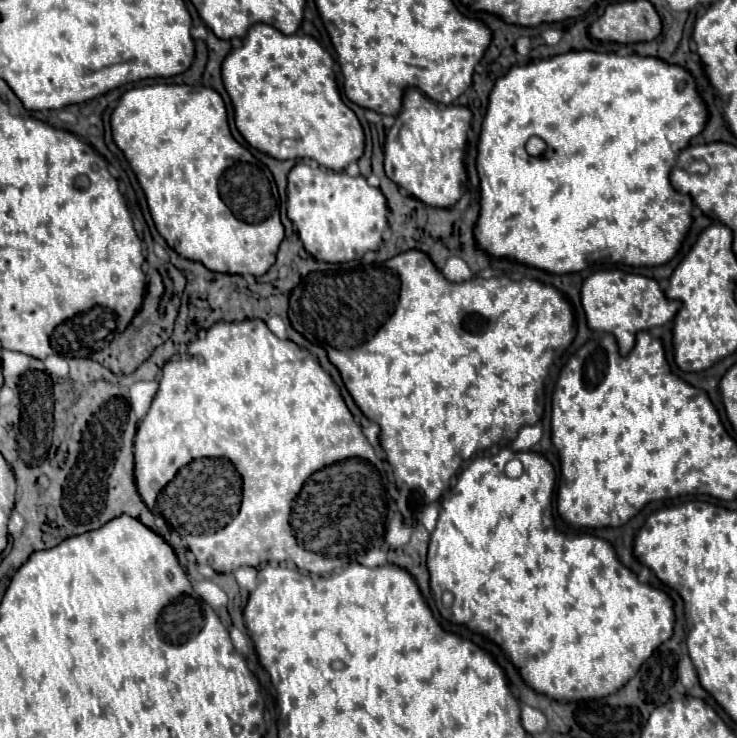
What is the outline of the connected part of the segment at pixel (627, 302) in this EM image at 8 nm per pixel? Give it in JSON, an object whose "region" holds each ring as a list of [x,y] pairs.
{"region":[[[599,270],[591,274],[581,286],[581,304],[589,328],[613,334],[621,356],[631,352],[637,332],[669,322],[679,310],[679,302],[667,300],[655,280],[639,274],[627,274],[623,270]]]}

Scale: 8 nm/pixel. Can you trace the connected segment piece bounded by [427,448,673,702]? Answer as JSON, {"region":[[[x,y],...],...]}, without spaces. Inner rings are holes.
{"region":[[[501,448],[499,454],[489,456],[489,458],[477,458],[469,464],[469,468],[465,468],[461,472],[461,476],[457,478],[457,484],[453,486],[453,490],[443,498],[441,502],[441,510],[439,510],[439,518],[437,518],[437,526],[431,534],[431,542],[429,542],[429,552],[427,552],[427,566],[429,566],[429,586],[435,598],[435,604],[439,608],[439,614],[459,626],[465,626],[471,632],[477,632],[485,638],[489,638],[493,644],[497,644],[505,658],[509,662],[513,662],[513,666],[519,670],[523,682],[535,690],[537,694],[543,694],[551,700],[565,700],[565,702],[573,702],[573,700],[597,700],[597,698],[605,698],[609,694],[615,694],[619,688],[623,688],[641,668],[641,664],[665,642],[671,638],[673,634],[673,604],[669,600],[669,596],[663,590],[651,588],[649,584],[641,584],[637,580],[637,576],[627,570],[615,556],[613,548],[609,542],[595,538],[591,534],[577,534],[577,536],[567,536],[563,532],[557,532],[553,526],[553,514],[551,514],[551,496],[553,496],[553,486],[555,486],[555,472],[553,466],[535,452],[511,452],[509,448]],[[519,458],[523,464],[523,474],[515,480],[507,478],[503,474],[503,468],[509,460]],[[445,592],[453,594],[453,604],[449,608],[443,606],[441,596]]]}

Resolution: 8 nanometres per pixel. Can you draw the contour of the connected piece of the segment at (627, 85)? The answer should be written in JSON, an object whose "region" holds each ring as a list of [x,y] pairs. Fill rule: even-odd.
{"region":[[[567,52],[561,56],[553,56],[541,62],[531,62],[523,66],[513,66],[505,76],[501,76],[491,94],[489,106],[483,120],[481,136],[479,136],[479,188],[481,188],[481,212],[477,218],[477,226],[473,228],[473,236],[477,238],[477,248],[485,250],[485,254],[495,258],[509,258],[529,268],[545,270],[551,274],[569,274],[581,272],[591,262],[607,262],[607,264],[627,264],[627,266],[661,266],[669,262],[679,250],[689,224],[691,224],[691,208],[693,202],[689,196],[679,194],[669,184],[669,170],[675,166],[677,154],[689,144],[693,136],[697,136],[707,122],[707,108],[699,98],[693,78],[681,66],[665,64],[659,58],[641,58],[637,54],[615,56],[615,54],[599,54],[599,52]],[[531,136],[539,136],[547,144],[545,158],[531,158],[525,152],[525,142]]]}

